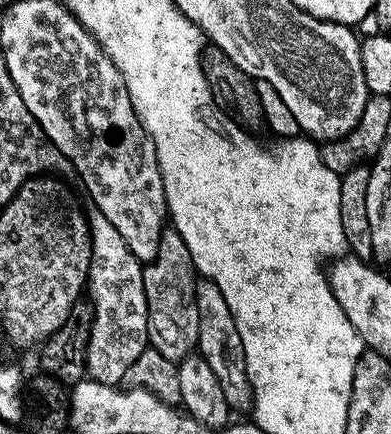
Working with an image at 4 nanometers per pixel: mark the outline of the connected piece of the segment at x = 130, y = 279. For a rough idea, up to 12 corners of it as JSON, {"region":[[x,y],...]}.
{"region":[[87,215],[88,378],[114,385],[149,346],[143,263]]}

